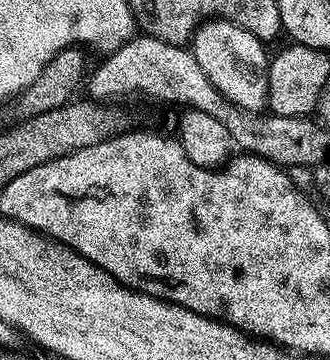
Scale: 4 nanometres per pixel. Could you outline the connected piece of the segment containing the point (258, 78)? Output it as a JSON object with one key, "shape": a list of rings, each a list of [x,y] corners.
{"shape":[[[208,18],[192,33],[190,49],[198,63],[202,66],[203,73],[210,82],[232,103],[238,107],[260,110],[268,103],[268,61],[269,53],[264,53],[265,41],[259,40],[250,30],[242,30],[242,26],[232,24],[229,20]]]}

